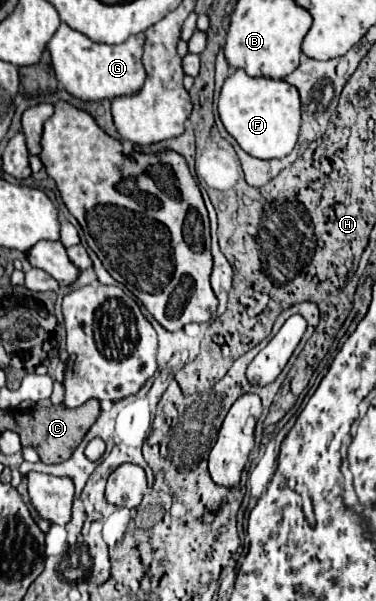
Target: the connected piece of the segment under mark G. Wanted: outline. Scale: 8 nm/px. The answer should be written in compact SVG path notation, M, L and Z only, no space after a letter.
M61 23L61 27L51 37L47 49L51 53L55 75L59 83L67 89L67 93L71 93L81 101L103 101L121 95L133 95L143 87L147 77L141 61L143 43L145 43L145 35L139 33L139 35L131 35L121 45L103 45L91 41L83 33Z

